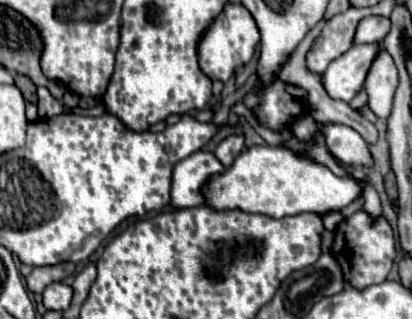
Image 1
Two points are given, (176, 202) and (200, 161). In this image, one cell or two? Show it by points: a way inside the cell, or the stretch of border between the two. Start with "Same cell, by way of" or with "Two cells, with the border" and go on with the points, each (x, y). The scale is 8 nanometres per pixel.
Same cell, by way of (184, 173)

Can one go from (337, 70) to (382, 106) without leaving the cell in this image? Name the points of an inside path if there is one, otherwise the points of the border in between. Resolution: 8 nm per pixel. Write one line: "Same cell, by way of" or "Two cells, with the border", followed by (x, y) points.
Two cells, with the border (364, 89), (366, 77), (370, 72), (374, 59), (376, 59), (379, 50), (381, 50), (382, 47)

